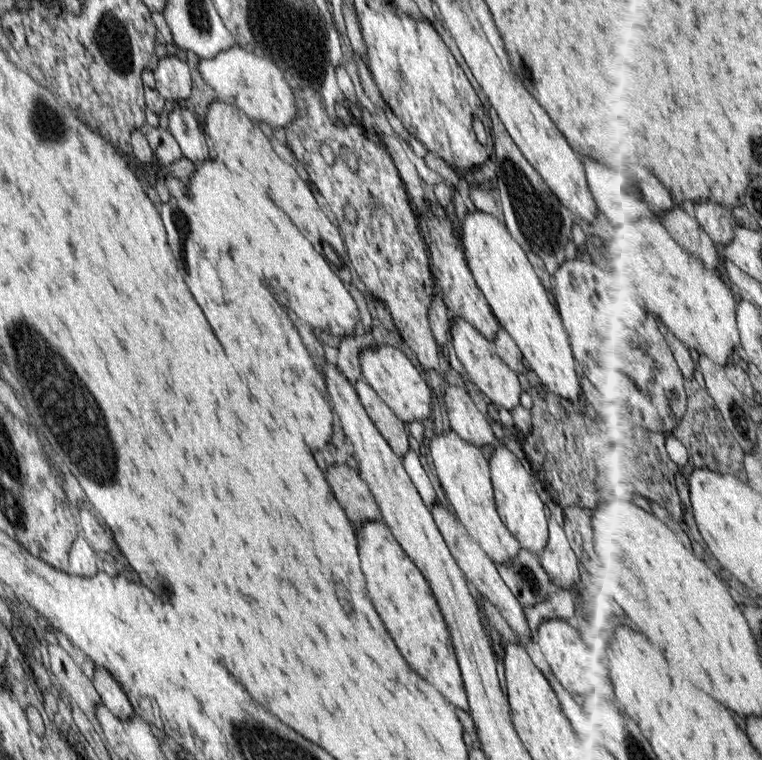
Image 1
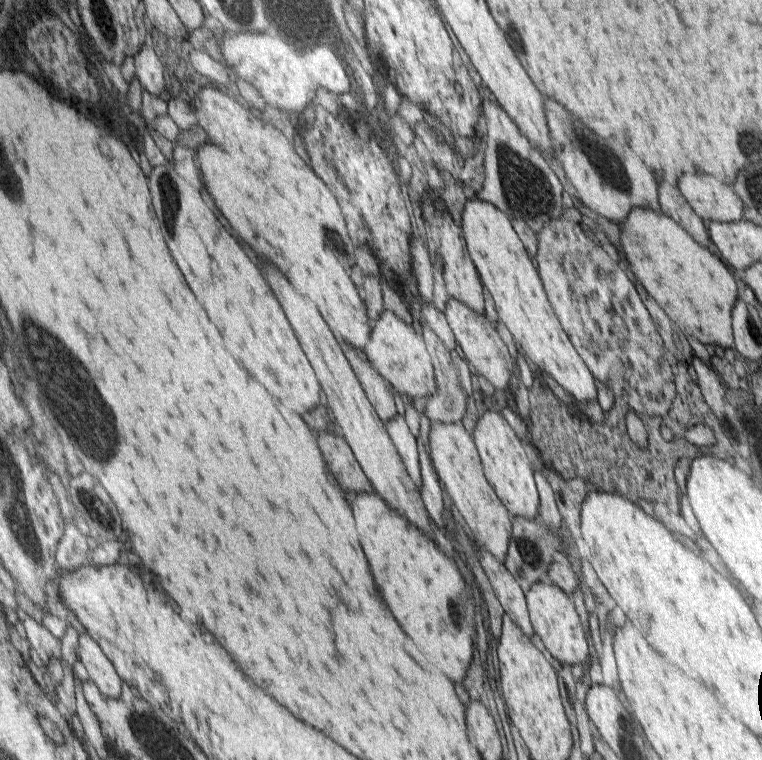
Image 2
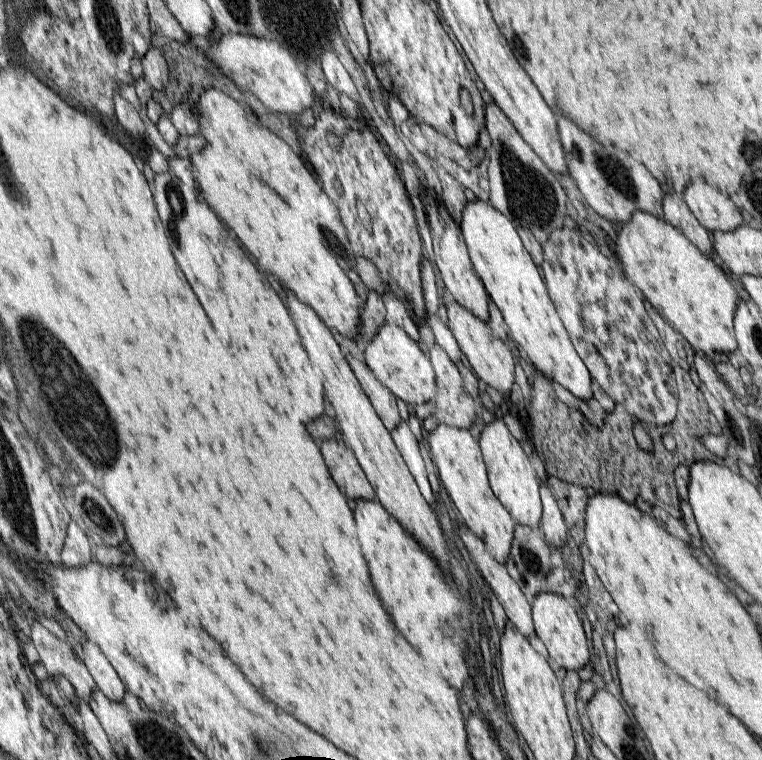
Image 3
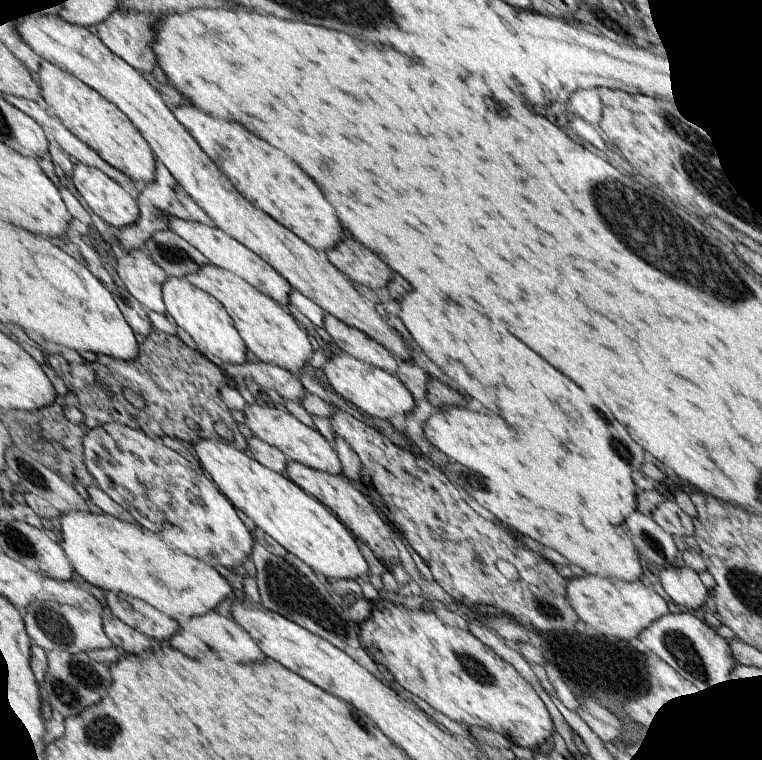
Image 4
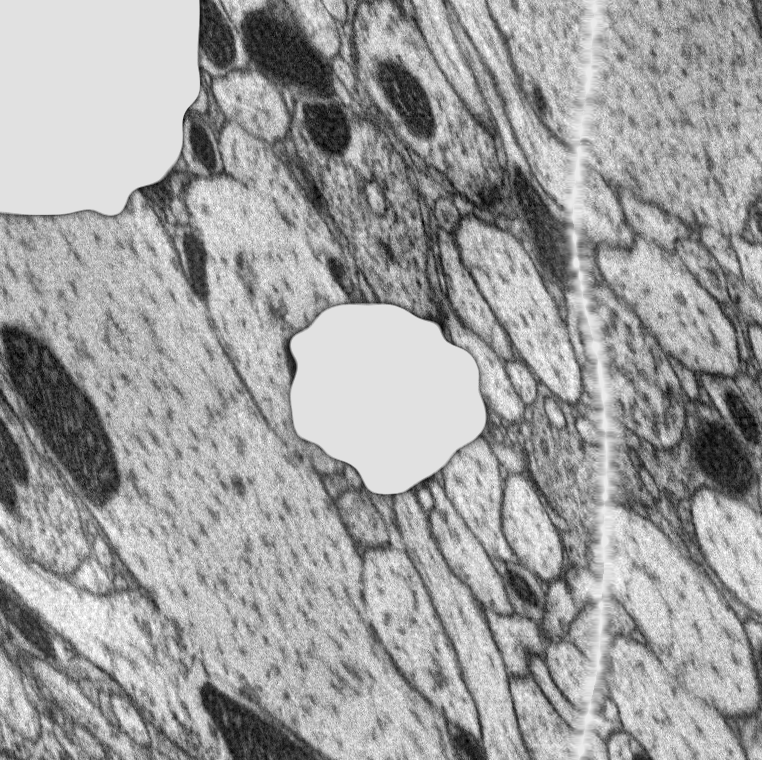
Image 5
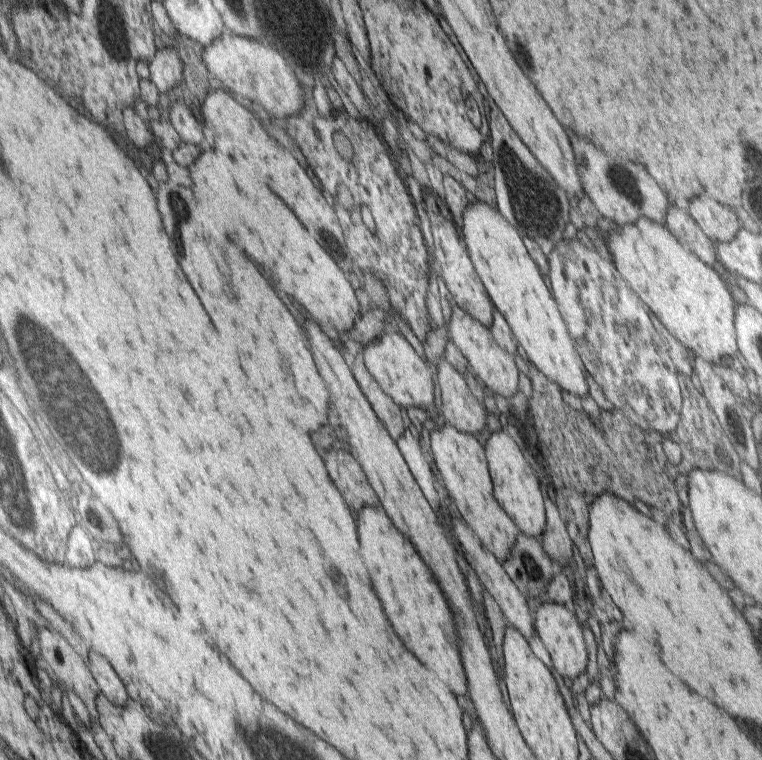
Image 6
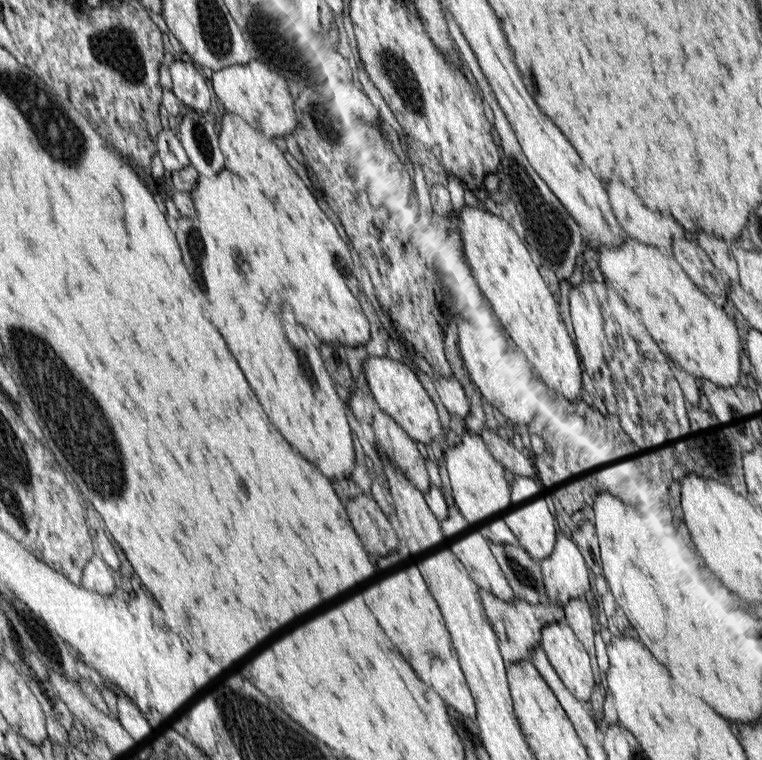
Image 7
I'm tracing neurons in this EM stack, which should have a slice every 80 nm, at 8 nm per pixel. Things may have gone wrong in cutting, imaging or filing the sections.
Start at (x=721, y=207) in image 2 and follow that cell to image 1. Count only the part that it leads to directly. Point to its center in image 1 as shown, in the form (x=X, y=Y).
(x=720, y=225)

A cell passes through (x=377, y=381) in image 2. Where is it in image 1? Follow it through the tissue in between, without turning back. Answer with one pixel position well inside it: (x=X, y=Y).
(x=393, y=432)

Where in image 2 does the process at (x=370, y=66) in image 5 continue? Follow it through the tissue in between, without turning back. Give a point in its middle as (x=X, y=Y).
(x=403, y=33)

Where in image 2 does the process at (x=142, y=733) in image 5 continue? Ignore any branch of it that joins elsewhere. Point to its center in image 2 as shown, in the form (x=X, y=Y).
(x=103, y=673)

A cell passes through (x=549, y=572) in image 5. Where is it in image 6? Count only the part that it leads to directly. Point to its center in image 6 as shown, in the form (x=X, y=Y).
(x=516, y=490)

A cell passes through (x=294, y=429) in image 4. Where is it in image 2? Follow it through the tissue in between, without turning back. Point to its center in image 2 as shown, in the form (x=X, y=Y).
(x=474, y=335)

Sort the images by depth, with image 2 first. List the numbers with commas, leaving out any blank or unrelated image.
2, 3, 6, 1, 4, 7, 5

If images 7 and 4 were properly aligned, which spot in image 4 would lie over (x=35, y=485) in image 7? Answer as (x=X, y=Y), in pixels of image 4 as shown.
(x=671, y=159)

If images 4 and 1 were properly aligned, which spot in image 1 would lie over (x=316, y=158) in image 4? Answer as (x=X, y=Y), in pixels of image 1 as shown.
(x=356, y=617)

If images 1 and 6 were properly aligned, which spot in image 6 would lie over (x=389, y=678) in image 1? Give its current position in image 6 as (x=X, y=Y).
(x=390, y=671)

